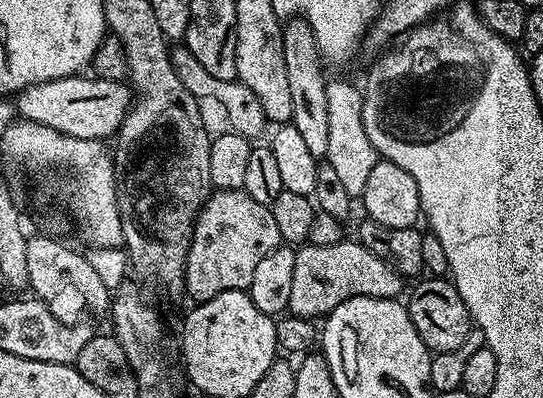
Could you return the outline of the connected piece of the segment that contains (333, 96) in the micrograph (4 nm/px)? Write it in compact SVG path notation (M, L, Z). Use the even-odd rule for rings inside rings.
M326 81L327 96L327 125L328 139L325 158L335 168L335 176L347 188L350 196L360 196L363 192L363 184L367 184L367 176L371 168L379 161L377 149L371 144L367 132L363 128L363 116L361 115L362 91L357 90L349 82Z

